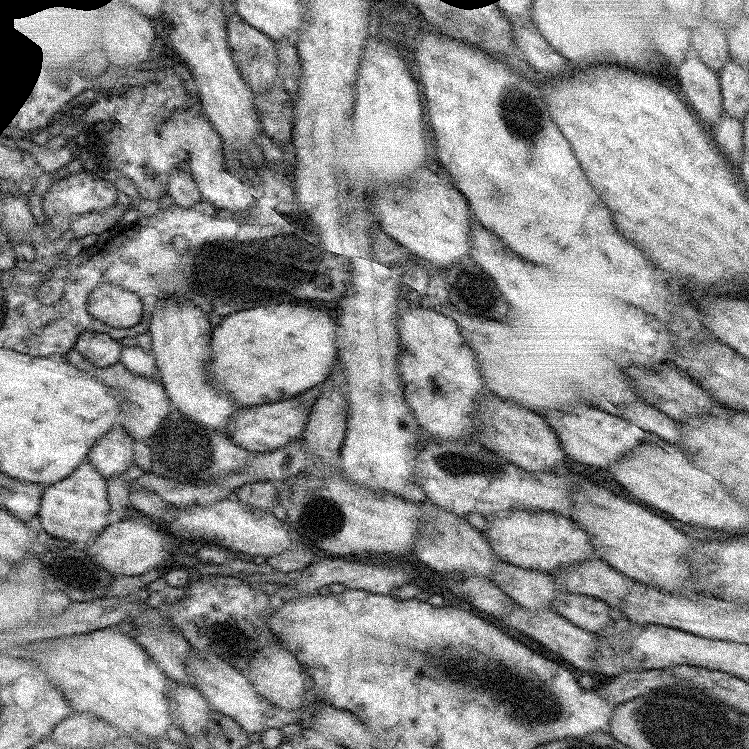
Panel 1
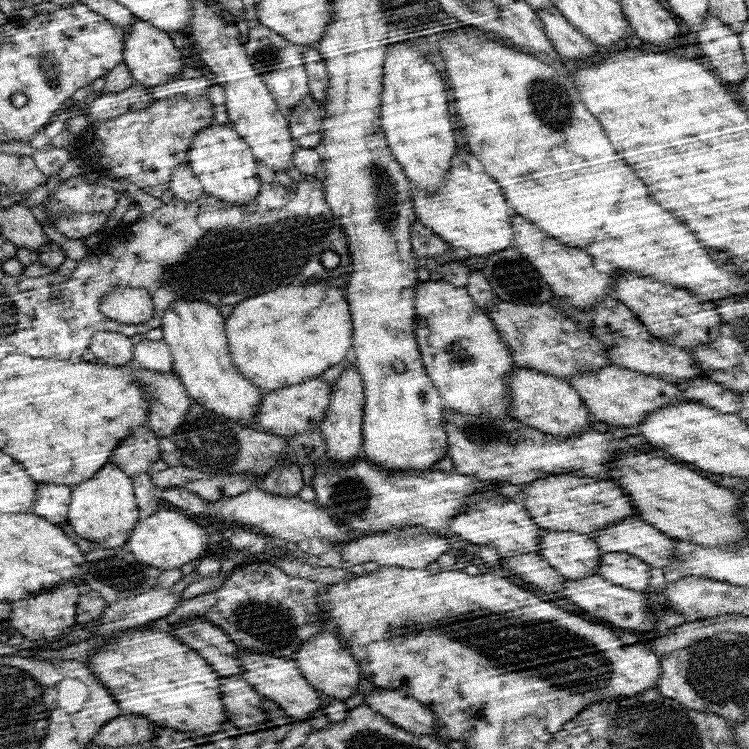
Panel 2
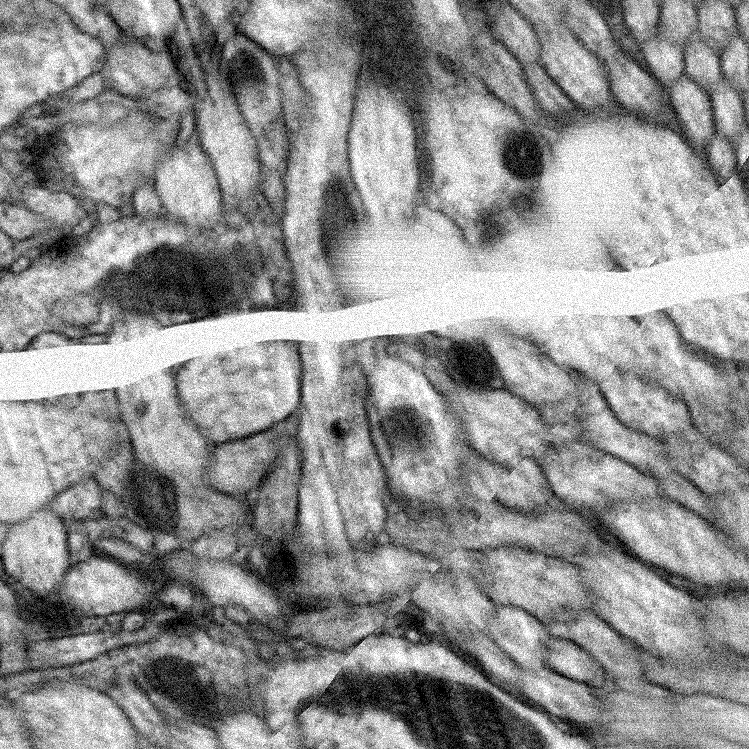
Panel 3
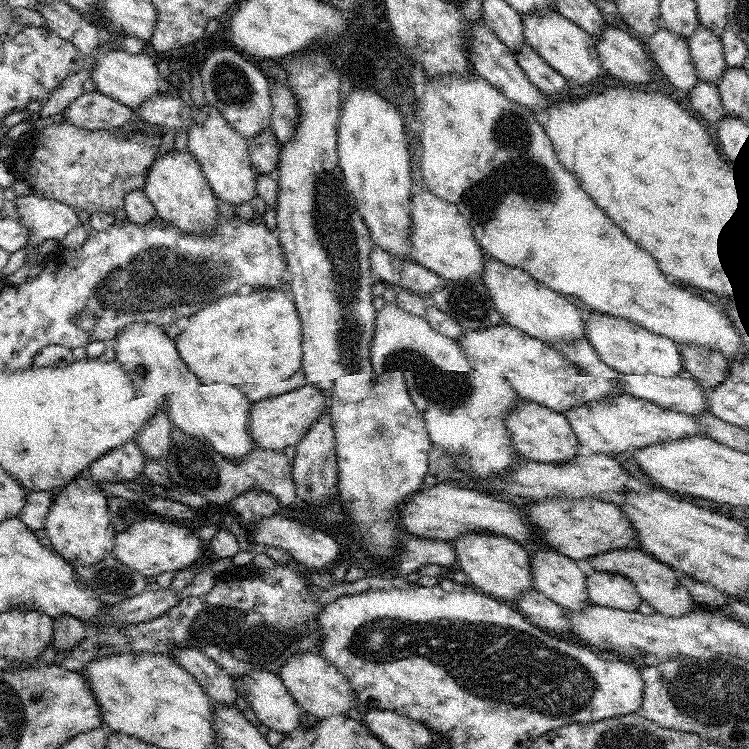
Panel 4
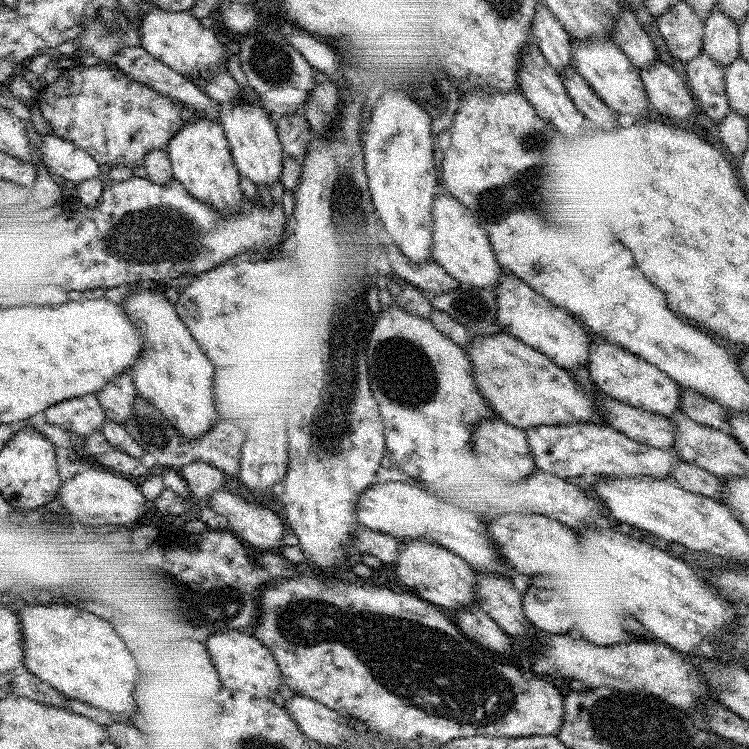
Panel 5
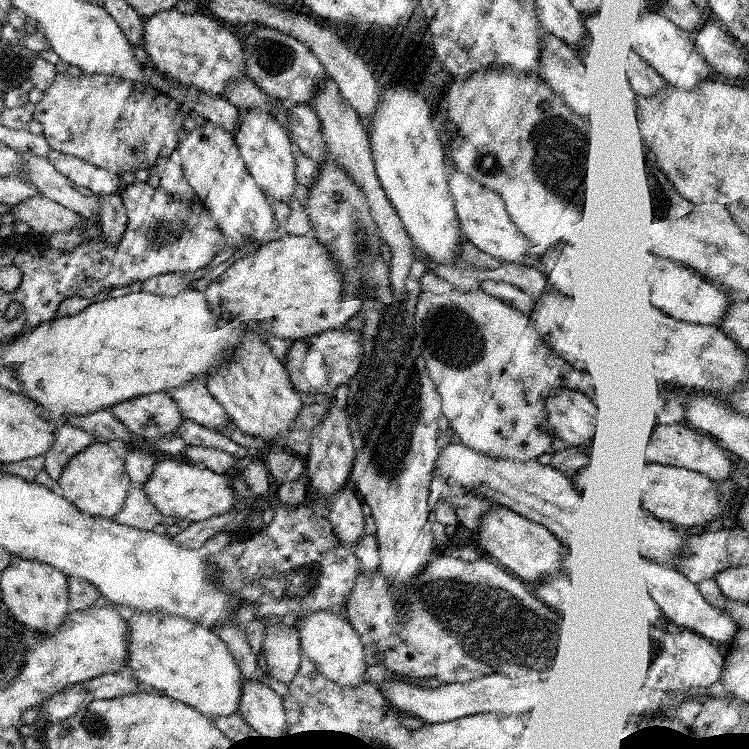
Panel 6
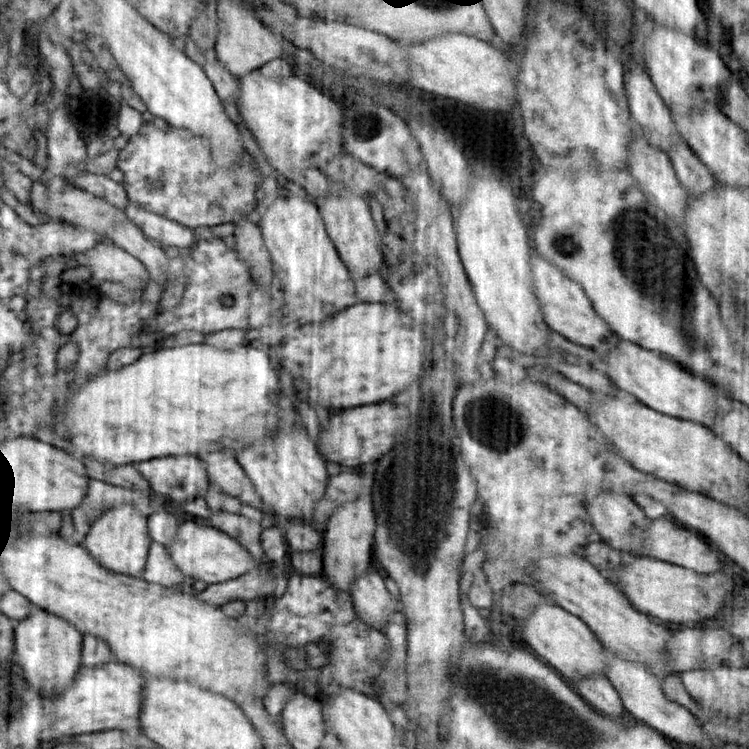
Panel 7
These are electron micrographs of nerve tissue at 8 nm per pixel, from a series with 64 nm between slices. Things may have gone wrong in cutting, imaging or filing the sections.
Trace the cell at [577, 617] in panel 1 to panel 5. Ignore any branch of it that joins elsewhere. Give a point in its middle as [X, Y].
[546, 610]

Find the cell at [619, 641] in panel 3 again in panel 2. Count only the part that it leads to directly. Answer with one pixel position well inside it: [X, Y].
[632, 536]

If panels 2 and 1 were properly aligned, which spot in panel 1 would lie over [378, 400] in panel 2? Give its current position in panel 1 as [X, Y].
[358, 424]

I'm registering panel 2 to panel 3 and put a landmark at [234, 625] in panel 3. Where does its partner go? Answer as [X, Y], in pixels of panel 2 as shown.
[308, 556]

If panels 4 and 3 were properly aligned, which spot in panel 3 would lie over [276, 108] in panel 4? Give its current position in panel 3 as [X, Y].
[291, 107]

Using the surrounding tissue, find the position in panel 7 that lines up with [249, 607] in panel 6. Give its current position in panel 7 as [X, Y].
[266, 675]

